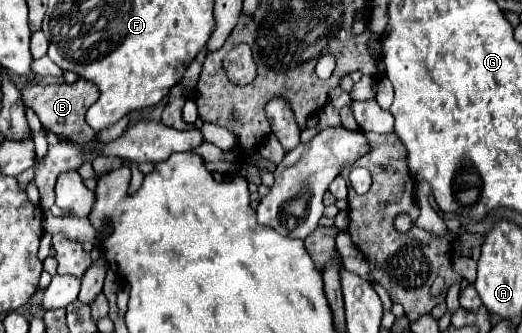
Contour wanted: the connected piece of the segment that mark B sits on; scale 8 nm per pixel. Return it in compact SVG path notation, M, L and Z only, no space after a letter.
M78 79L76 83L64 85L28 85L22 89L22 101L26 107L32 107L42 121L42 127L54 131L58 137L70 137L76 143L86 143L96 137L90 131L90 125L84 121L84 113L98 99L98 87L88 79Z

